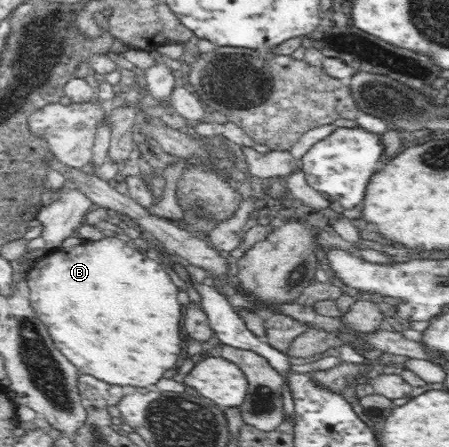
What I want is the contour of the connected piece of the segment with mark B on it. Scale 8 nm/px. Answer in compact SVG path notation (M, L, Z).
M105 237L97 241L83 241L79 245L67 247L65 250L61 248L37 259L34 265L26 270L24 276L28 286L28 302L31 303L32 310L35 311L40 322L47 326L47 331L56 348L81 370L80 374L91 374L109 384L133 386L137 390L141 388L141 391L145 391L157 384L157 381L163 378L163 372L167 368L175 366L179 354L184 352L184 342L179 338L179 324L184 316L183 306L177 301L179 288L171 281L169 274L161 268L161 262L157 264L155 257L147 258L147 255L141 254L141 251L137 252L135 248L129 246L129 242L126 243L116 237Z

